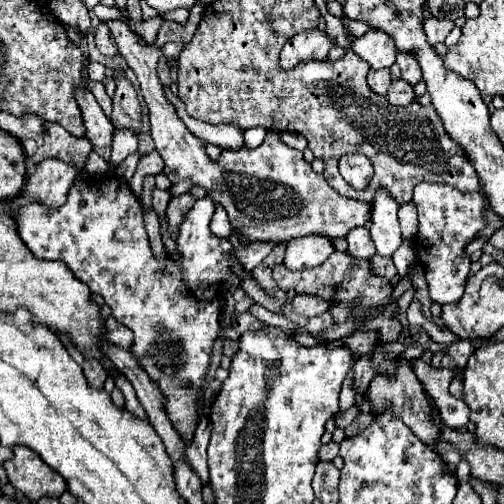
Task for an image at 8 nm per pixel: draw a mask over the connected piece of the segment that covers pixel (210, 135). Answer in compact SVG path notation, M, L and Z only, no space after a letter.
M163 86L163 88L168 100L174 104L178 116L182 118L182 122L192 130L194 136L202 138L204 144L216 144L222 150L236 150L236 148L244 146L240 126L236 126L236 124L206 124L206 122L200 122L200 120L186 114L186 108L184 108L182 100L176 94L172 94L169 87Z

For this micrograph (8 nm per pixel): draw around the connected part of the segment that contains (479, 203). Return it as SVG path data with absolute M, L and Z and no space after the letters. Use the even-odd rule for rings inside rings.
M420 182L414 188L412 202L418 212L418 234L414 238L416 258L426 270L430 298L438 304L458 302L470 274L470 256L464 248L486 228L484 196L480 192L466 194L446 184Z

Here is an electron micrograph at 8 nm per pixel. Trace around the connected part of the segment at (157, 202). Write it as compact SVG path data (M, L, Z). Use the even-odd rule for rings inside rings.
M158 188L152 190L152 208L158 212L160 218L164 216L168 202L170 202L170 192L164 192L164 190L158 190Z

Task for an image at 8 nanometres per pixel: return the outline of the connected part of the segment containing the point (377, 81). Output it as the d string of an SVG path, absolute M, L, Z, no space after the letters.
M386 68L384 70L370 70L368 72L368 86L376 94L386 94L390 82L392 82L390 80L390 72Z

